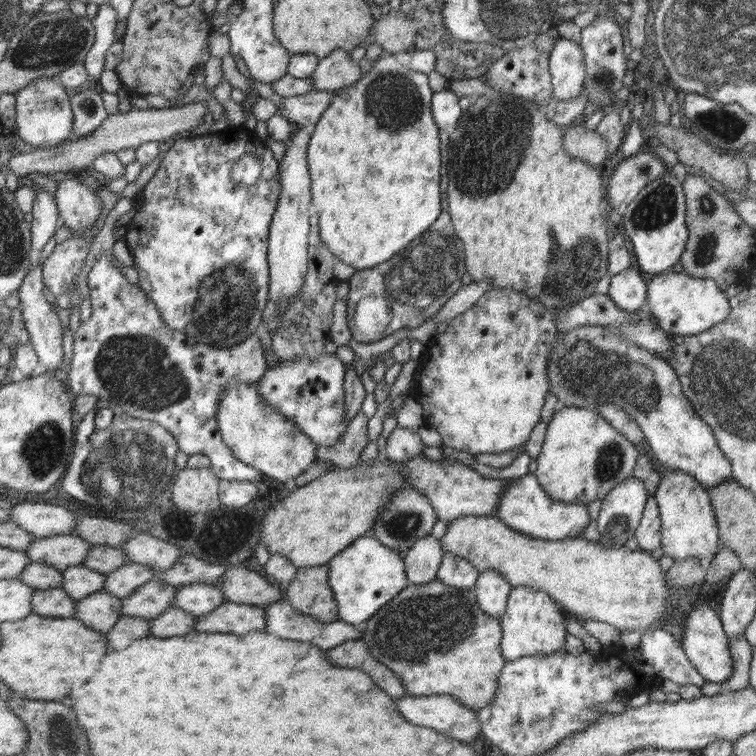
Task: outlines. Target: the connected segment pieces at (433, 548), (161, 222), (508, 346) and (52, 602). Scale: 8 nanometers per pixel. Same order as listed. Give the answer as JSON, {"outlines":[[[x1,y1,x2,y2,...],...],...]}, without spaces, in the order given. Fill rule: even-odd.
{"outlines":[[[431,536,416,540,403,559,409,582,426,584,436,579,442,558,440,540]],[[231,126,226,127,221,132,180,138,174,141,172,147,166,151,160,167,139,193,136,213,129,223,124,226,124,241,134,257,133,268,138,271,139,287,146,293,147,298,155,304,168,328,185,332,193,336,198,342,210,345,212,348,230,348,246,340,246,337,256,334,256,328,263,320,263,310,269,300,267,248,269,226,278,204,278,169,279,163,274,159,272,150,266,147,265,141,254,131,248,131,244,126],[237,160,248,166,248,184,240,184,240,182,232,180,232,166,236,164]],[[492,288,486,291,476,301,476,304,473,304,468,310,448,322,443,333,437,333,424,344,423,355,418,360,418,369,413,377,409,396,416,398,422,405,426,426,437,430,442,436,443,444,446,446,451,446,472,455,506,452,506,450,514,450,518,446,525,446,532,429,541,420,540,412,542,412,542,406,544,406,544,398,550,392,547,364,549,364,549,354,557,339,557,333,553,311,546,308,541,302,535,301,511,288]],[[33,589,31,605,33,612,39,616,66,619,76,612,77,604,64,589]]]}

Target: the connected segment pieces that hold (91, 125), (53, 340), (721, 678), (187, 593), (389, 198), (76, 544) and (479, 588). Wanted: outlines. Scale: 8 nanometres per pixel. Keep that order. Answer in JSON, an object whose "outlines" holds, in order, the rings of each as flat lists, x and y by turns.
{"outlines":[[[94,89,78,91,74,96,69,97,69,103,73,112,74,135,78,138,95,132,108,116,100,93]],[[39,265,29,270,18,289,19,309,22,312,25,328,29,334,28,342,31,343,37,354,40,367,45,374,51,375,56,368,59,368,61,360,65,357,62,330,64,322,51,309,49,302,46,301,46,297,42,292,44,287,42,266]],[[696,596,695,608,688,613,682,628,683,638,680,642,688,660,708,682,725,684,733,673,733,658,729,649,729,638,723,629,722,621,709,601]],[[194,583,178,586,173,604,198,618,219,607,224,601,218,585]],[[383,53,369,72,362,73,354,84,338,89,333,94,331,104,318,119,316,130,309,138,306,149,306,158,311,178,312,207,319,214,319,233,322,242,333,252,337,261,350,264,354,270,374,268,377,264,384,263,394,257,410,244,419,234,422,234,440,214,442,202,440,182,440,135,442,130,434,123,431,111,431,98,433,90,429,85,429,78,422,72,411,70,403,66,394,55]],[[76,534,54,535,30,542,24,551,31,561,49,564,59,571,82,565,91,545]],[[488,569,479,573,473,591,486,615,498,619,506,612,512,587,497,570]]]}

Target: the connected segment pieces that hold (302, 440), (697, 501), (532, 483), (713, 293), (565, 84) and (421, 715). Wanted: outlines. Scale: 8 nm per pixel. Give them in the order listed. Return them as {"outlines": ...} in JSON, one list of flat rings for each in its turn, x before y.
{"outlines":[[[255,381,231,386,219,401,217,423,224,444,240,462,254,467,263,477,286,483,290,478,296,479,304,474,318,459,317,444,294,422,279,414,271,404,265,403,257,391]],[[669,470,661,476,658,490,653,496,660,509,662,527,659,554,672,557,675,561,692,557,704,564,718,554,722,544,710,496,696,480,684,472]],[[528,473,518,479,508,480,506,489,498,501,496,518,500,519,509,528,543,540,564,540,580,537,591,522,588,506,558,502,549,498,538,483,535,474]],[[669,270,662,276,650,276,647,282,647,305,664,332,680,336,706,332,726,320,731,311,728,298,715,280,690,277,685,271,674,274]],[[561,38,550,52,550,76,553,96,558,100,575,99,585,91,584,54,577,42]],[[404,695,396,700,396,708,408,722,450,734,456,740,470,742,481,736,476,711,459,703,452,695]]]}

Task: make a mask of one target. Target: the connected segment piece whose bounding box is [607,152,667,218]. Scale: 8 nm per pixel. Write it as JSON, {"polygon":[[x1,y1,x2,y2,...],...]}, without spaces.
{"polygon":[[640,152,626,157,616,166,610,178,607,195,610,205,607,208,612,210,613,216,619,218,642,188,666,171,662,159,651,152]]}

